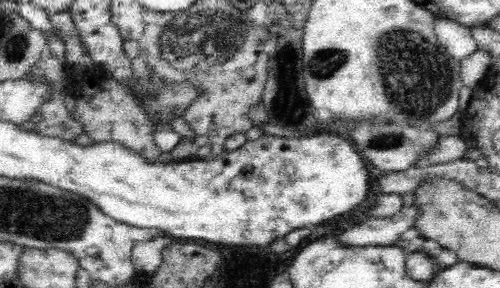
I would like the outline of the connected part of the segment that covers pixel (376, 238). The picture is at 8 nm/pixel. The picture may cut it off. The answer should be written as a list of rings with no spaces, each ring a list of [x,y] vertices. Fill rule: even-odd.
[[[419,206],[404,207],[398,214],[387,218],[366,218],[365,222],[349,228],[341,238],[347,246],[393,245],[420,218]]]

